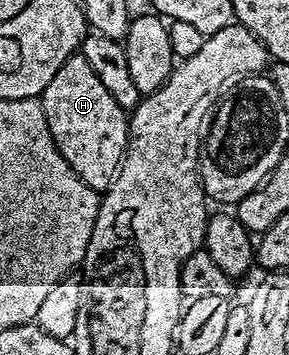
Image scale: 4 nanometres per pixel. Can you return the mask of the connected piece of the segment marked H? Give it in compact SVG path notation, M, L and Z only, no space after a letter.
M81 53L68 57L44 89L41 102L49 133L61 157L75 170L76 177L89 189L105 193L119 173L129 138L129 115L101 85L97 73Z

